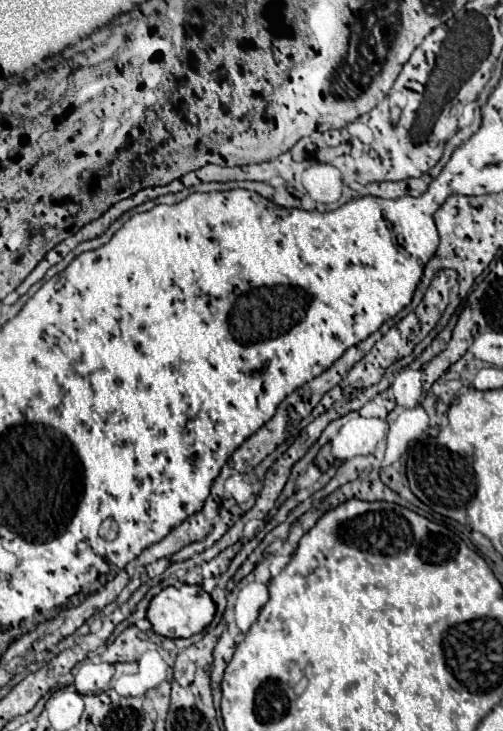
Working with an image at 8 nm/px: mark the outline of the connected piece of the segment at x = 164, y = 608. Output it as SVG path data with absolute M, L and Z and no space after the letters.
M180 585L180 587L166 587L162 589L148 607L148 621L152 623L152 629L164 637L192 637L200 633L204 627L208 627L214 619L216 603L212 597L198 585Z

